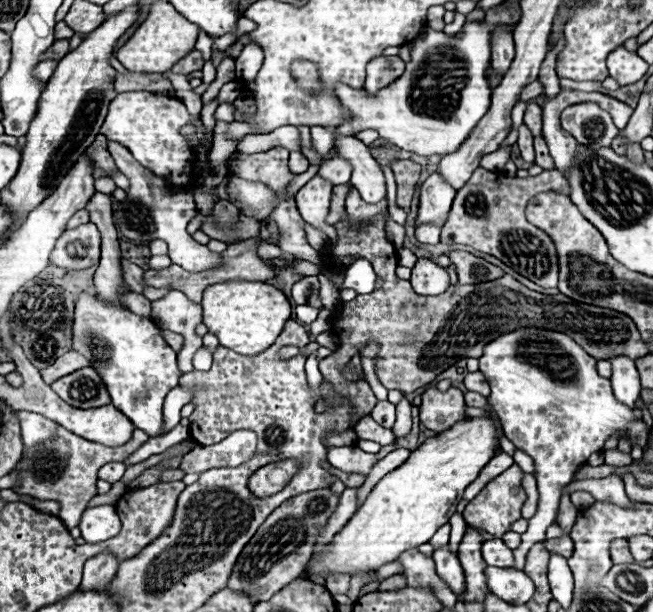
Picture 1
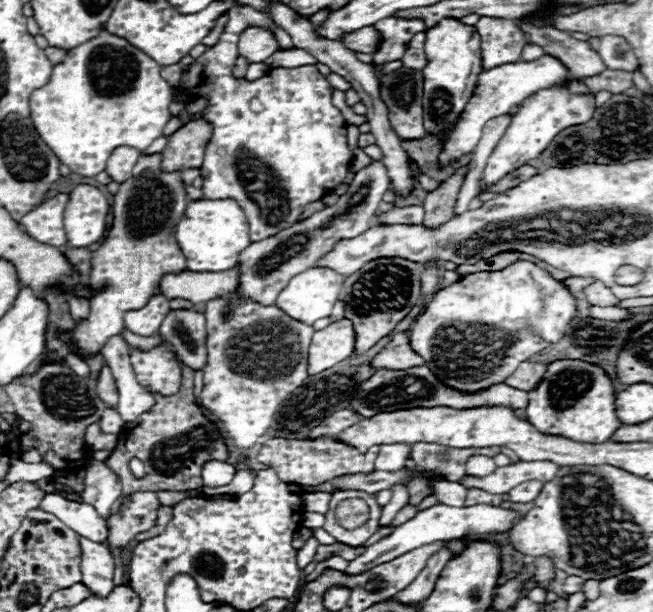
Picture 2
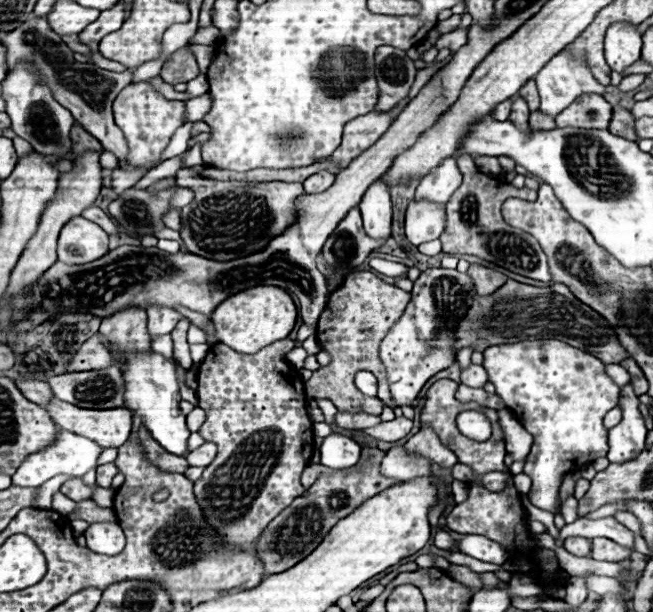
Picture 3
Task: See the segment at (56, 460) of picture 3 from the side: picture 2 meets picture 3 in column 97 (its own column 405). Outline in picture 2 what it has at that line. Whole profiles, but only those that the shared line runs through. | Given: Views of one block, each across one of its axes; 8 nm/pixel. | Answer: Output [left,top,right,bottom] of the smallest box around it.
[376,444,410,472]

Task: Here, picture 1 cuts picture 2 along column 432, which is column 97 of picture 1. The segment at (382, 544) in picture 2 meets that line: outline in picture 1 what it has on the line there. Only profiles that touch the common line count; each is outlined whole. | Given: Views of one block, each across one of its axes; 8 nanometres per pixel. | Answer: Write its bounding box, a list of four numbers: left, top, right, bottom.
[78,504,120,544]

